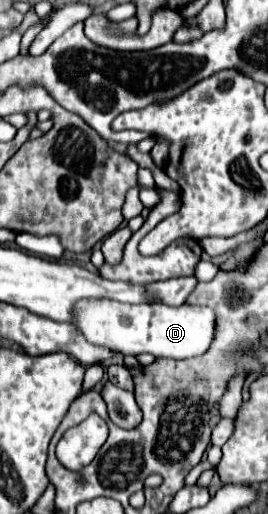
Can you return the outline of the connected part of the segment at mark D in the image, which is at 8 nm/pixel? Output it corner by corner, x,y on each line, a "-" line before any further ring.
79,299
71,311
71,325
75,325
81,335
99,347
109,347
123,355
151,353
153,357
169,359
189,359
203,355
209,349
215,313
209,307
199,305
125,305
111,299

